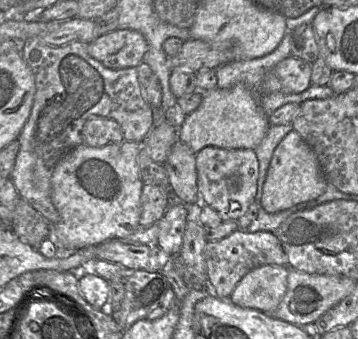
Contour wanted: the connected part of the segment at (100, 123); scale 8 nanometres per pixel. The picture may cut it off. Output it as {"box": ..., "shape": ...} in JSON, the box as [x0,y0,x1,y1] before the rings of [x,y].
{"box":[81,116,125,147],"shape":[[[100,116],[90,117],[85,122],[81,134],[83,143],[89,147],[103,147],[125,141],[118,123]]]}

